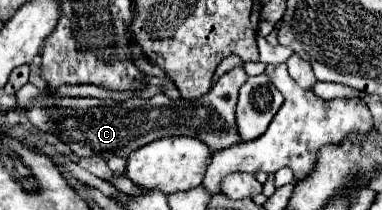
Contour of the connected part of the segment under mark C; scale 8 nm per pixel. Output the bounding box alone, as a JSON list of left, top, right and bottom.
[16,67,248,157]

